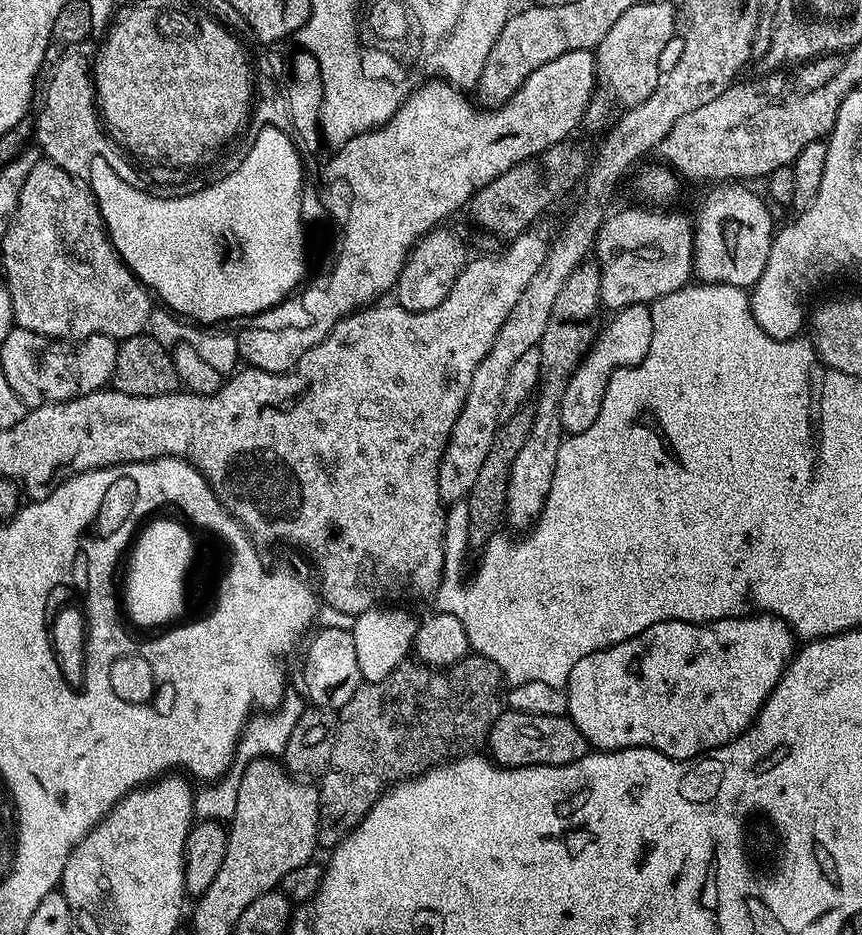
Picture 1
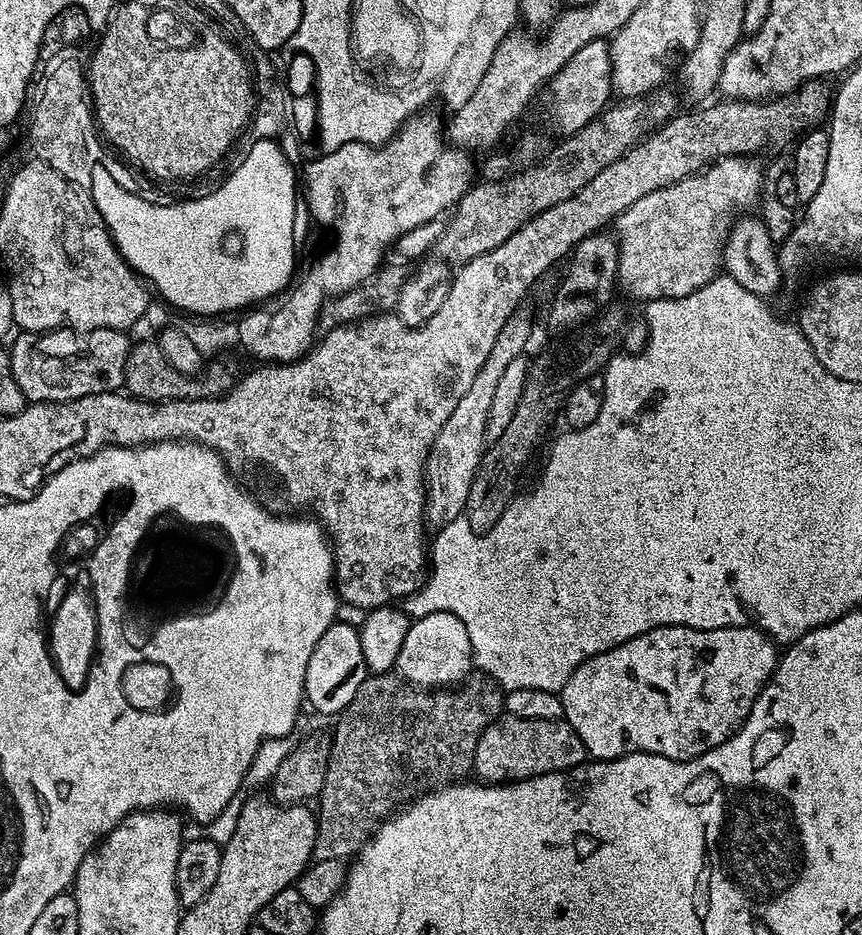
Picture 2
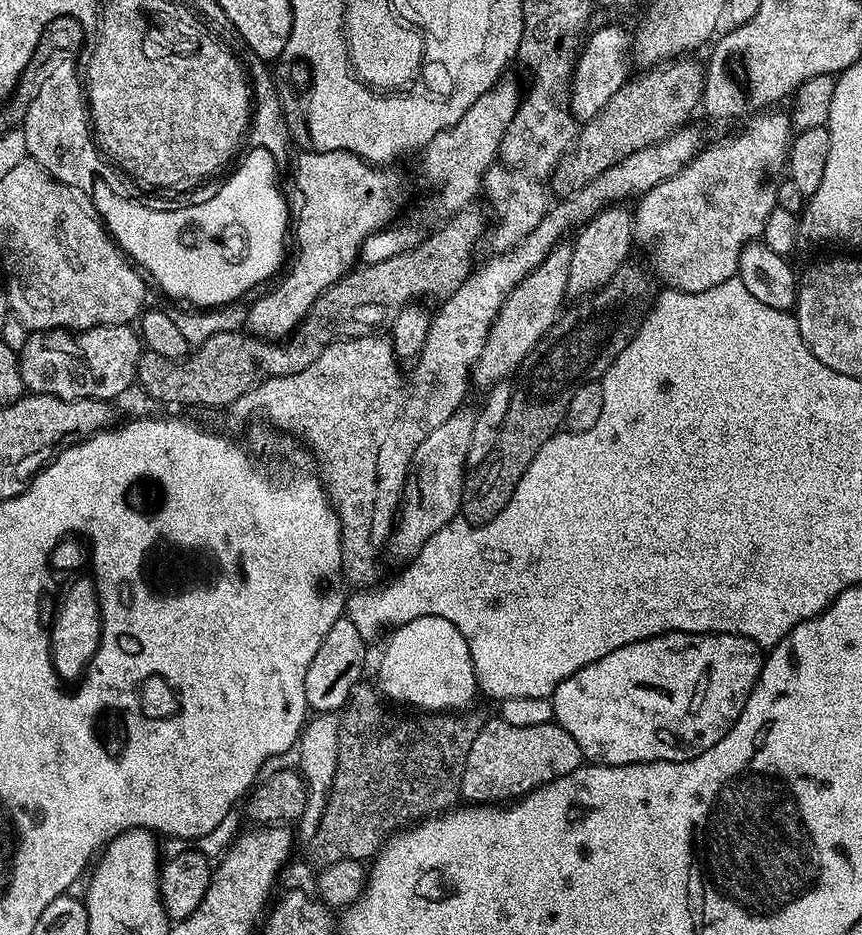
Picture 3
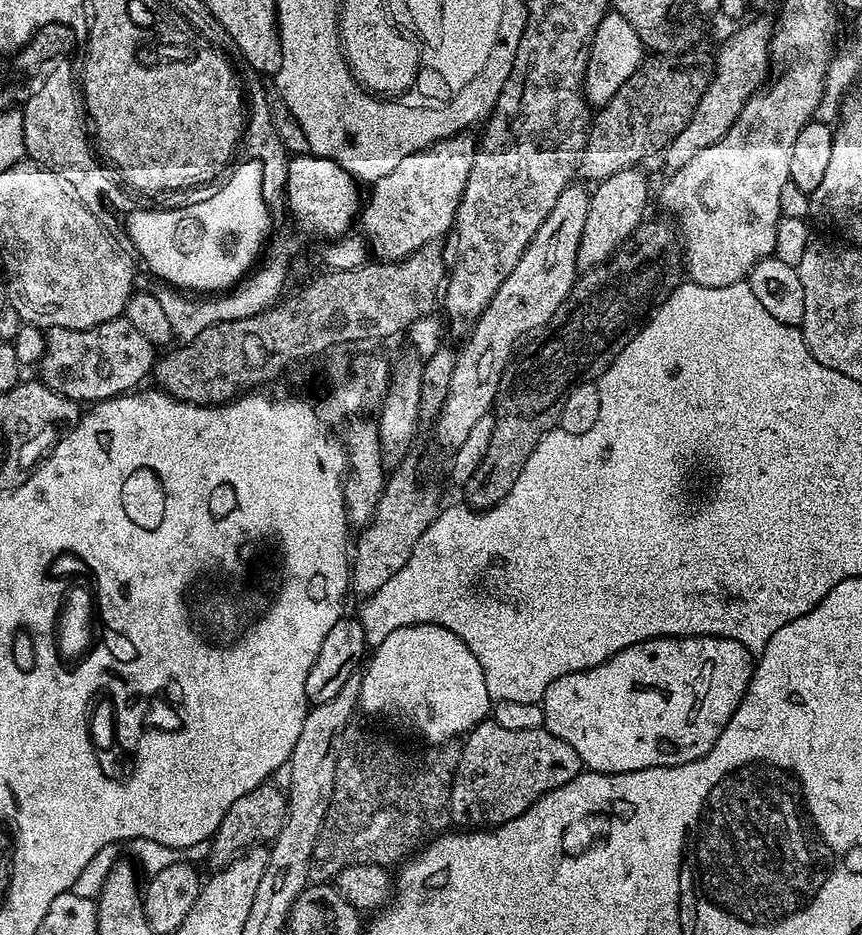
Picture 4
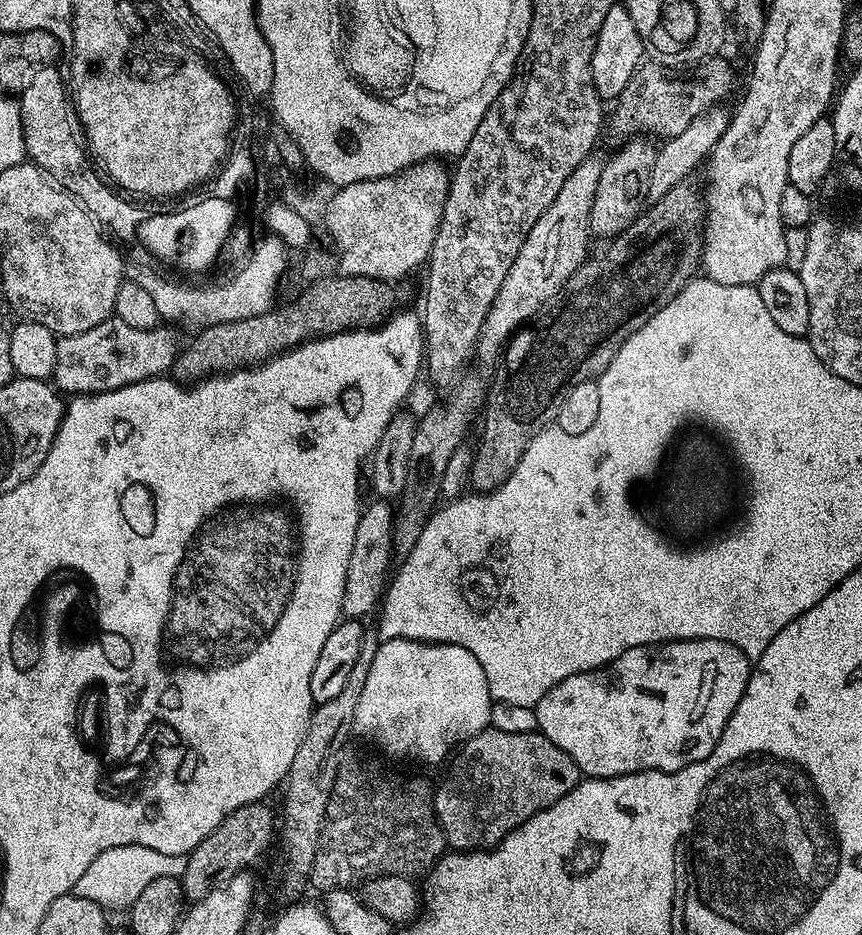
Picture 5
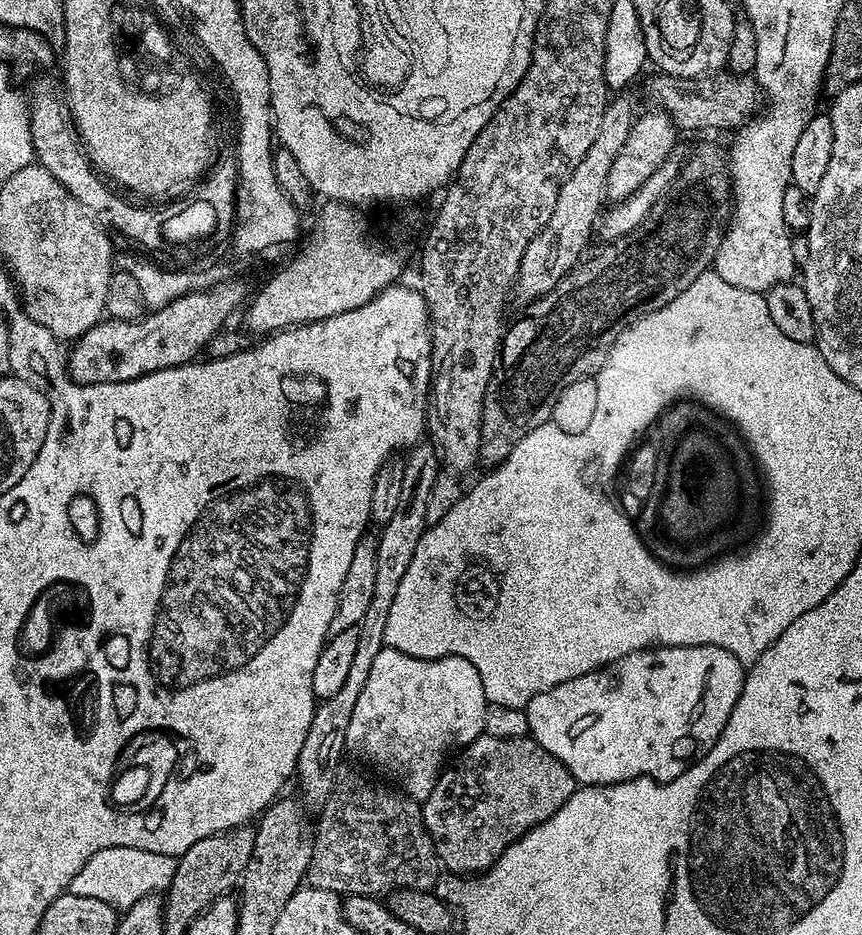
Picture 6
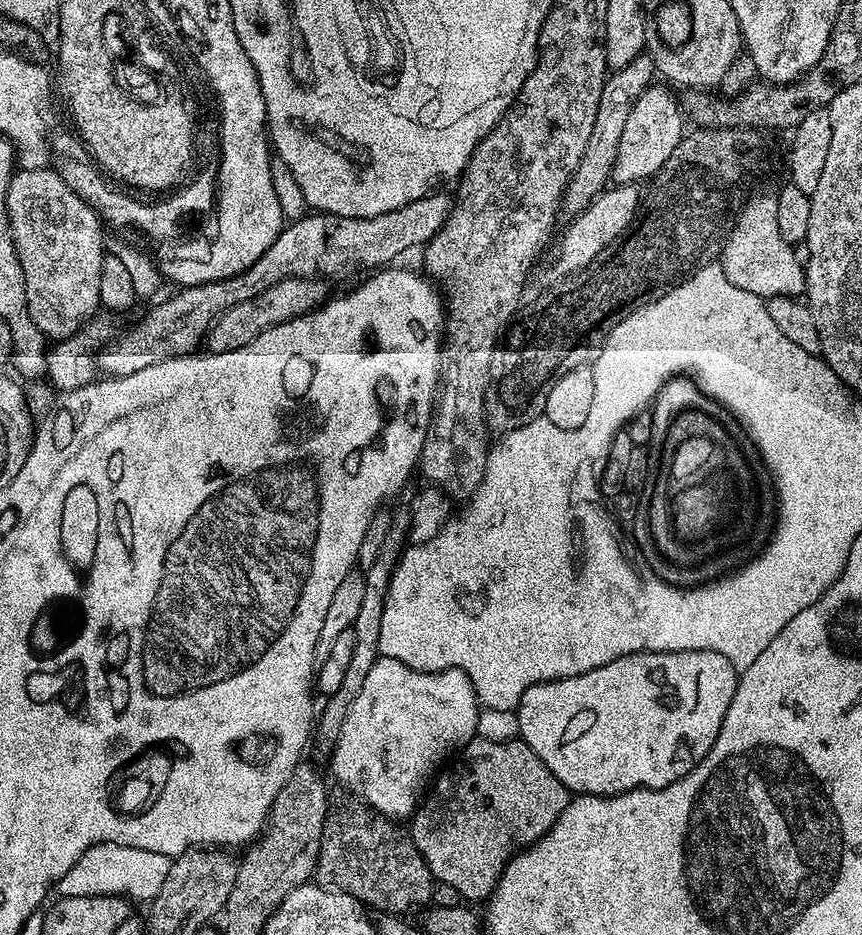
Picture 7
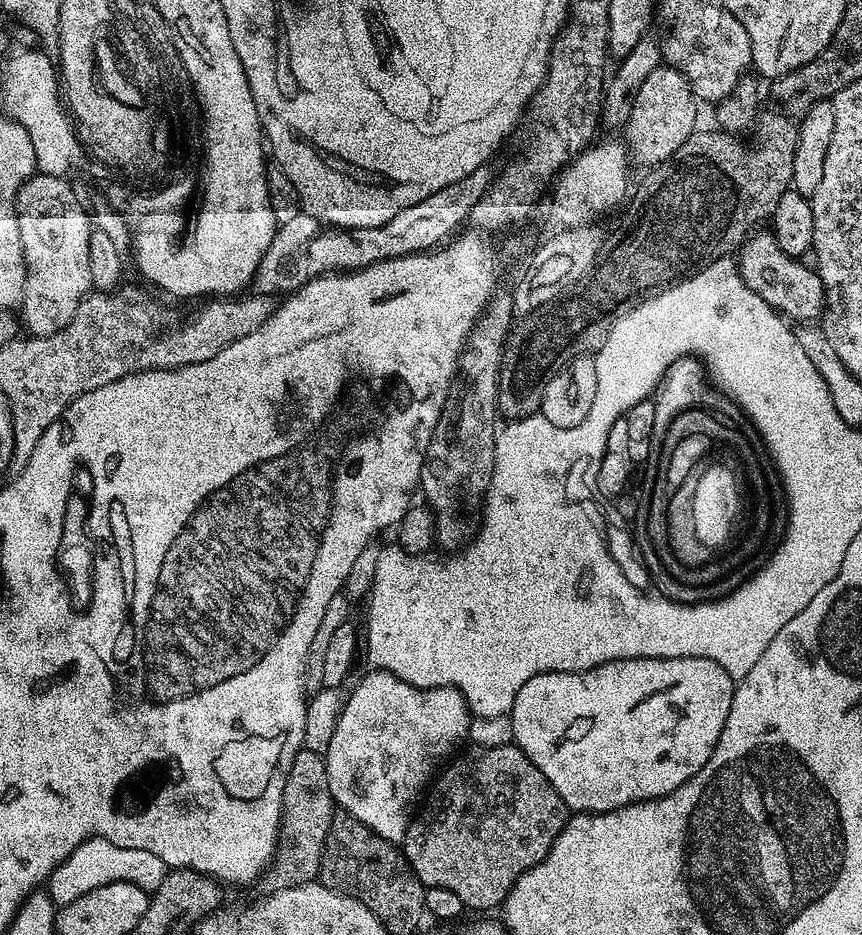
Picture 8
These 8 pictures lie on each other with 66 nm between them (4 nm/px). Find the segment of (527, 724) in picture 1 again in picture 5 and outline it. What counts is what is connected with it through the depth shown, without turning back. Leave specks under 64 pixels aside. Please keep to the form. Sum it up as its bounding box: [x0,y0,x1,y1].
[434,726,582,852]

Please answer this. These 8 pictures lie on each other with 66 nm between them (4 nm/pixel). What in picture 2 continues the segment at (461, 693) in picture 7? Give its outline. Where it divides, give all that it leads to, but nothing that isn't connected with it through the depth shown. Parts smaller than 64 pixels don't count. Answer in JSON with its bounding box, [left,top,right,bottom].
[394,612,474,690]

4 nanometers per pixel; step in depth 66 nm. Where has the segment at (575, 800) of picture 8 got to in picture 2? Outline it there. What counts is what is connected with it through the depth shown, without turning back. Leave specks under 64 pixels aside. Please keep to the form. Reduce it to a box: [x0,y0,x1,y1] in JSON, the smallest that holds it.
[558,626,777,760]

